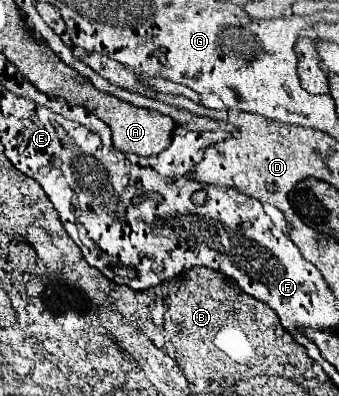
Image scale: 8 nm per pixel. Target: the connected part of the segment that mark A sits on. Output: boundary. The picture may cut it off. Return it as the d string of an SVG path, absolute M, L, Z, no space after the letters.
M71 69L71 83L67 83L67 87L63 87L63 91L59 91L59 97L63 97L69 103L71 103L71 99L75 99L75 105L85 107L87 111L95 113L103 123L107 123L113 133L113 147L125 155L135 153L141 157L151 157L151 155L157 155L163 149L167 149L167 145L171 143L171 133L175 129L175 121L171 117L161 115L159 111L135 107L109 93L103 93L103 91L95 89L93 83L87 77L79 75L75 69Z

